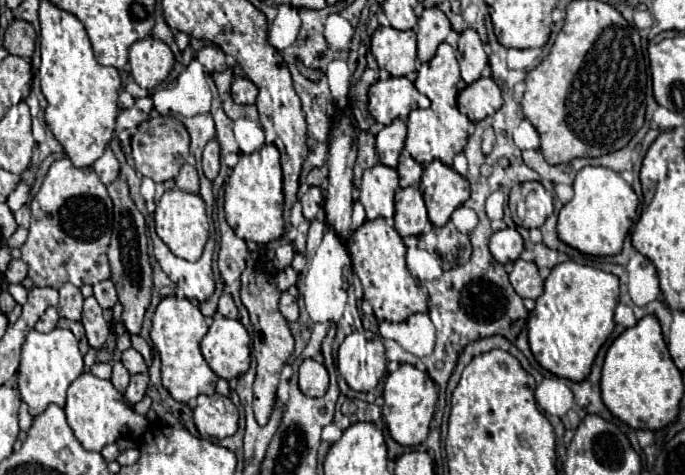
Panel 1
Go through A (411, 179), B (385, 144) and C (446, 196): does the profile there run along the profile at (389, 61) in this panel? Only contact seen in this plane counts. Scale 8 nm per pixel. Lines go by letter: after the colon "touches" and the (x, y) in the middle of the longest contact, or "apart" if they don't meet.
A: apart
B: apart
C: apart

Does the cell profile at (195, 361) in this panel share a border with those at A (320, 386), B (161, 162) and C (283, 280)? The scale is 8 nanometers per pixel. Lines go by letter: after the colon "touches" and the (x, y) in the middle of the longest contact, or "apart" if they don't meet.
A: apart
B: apart
C: apart

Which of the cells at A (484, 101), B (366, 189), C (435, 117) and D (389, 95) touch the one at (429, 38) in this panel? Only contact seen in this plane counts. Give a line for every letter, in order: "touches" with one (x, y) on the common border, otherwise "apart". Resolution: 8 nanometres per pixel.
A: apart
B: apart
C: touches (435, 52)
D: apart

